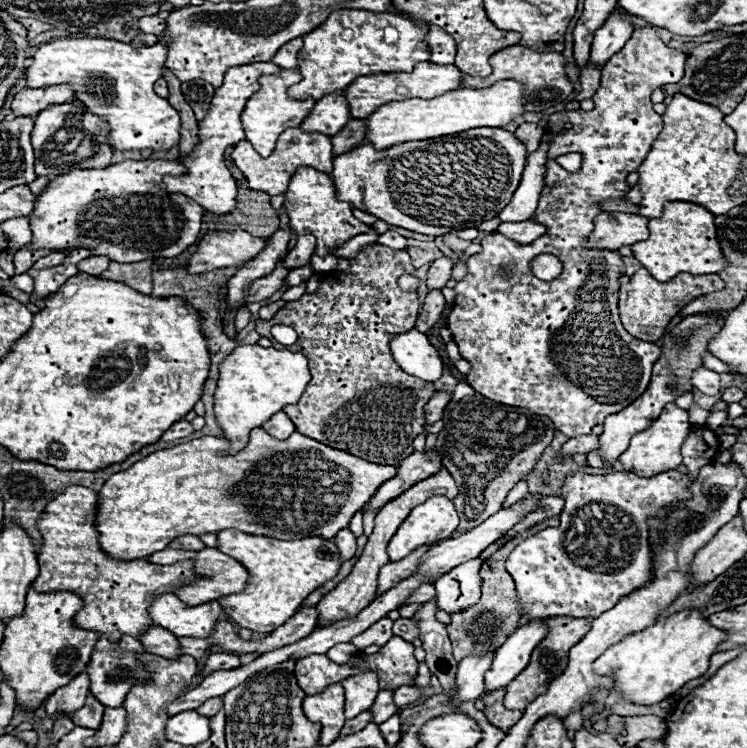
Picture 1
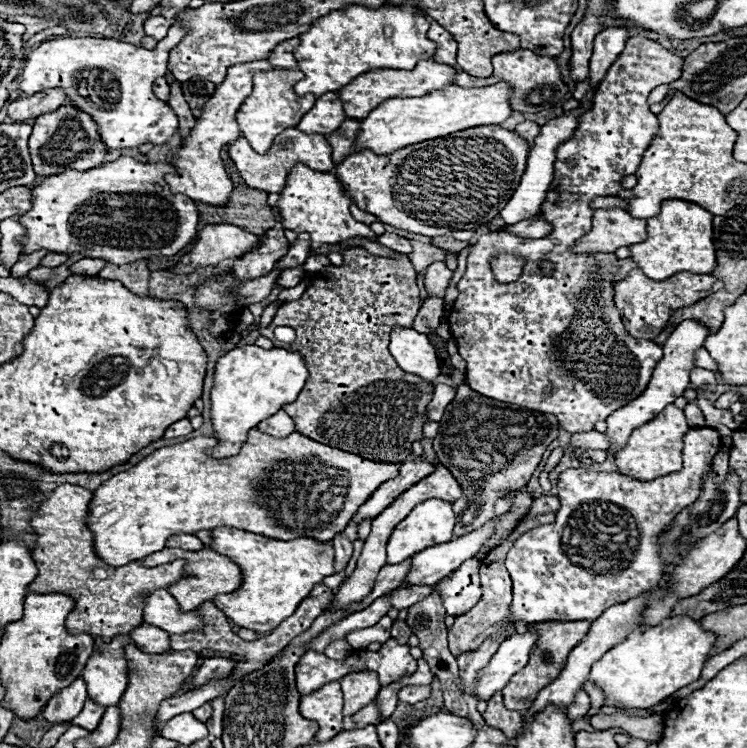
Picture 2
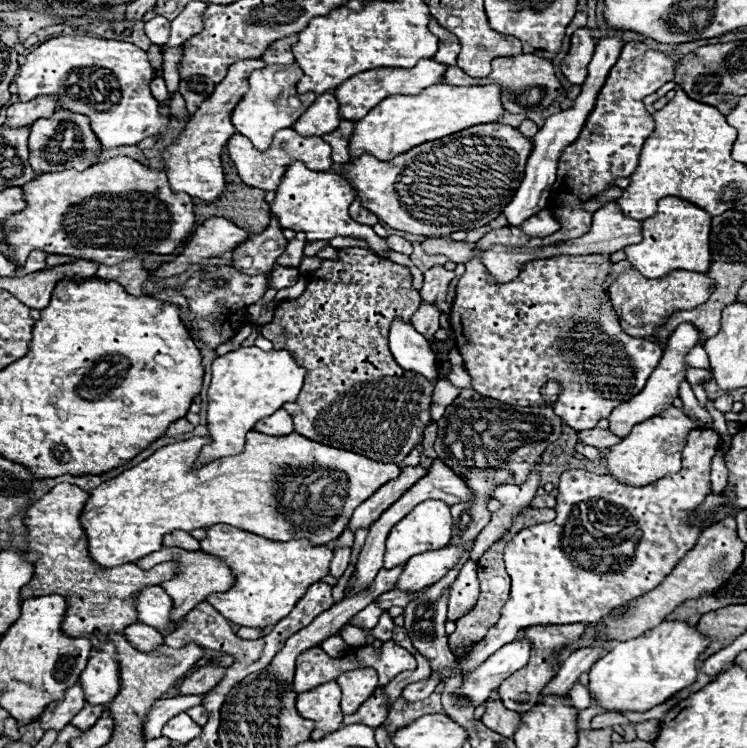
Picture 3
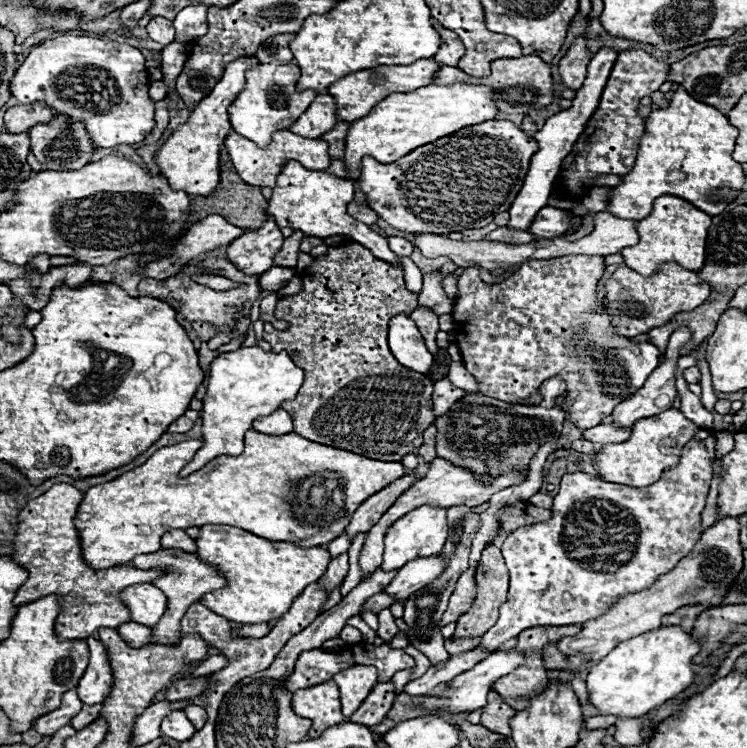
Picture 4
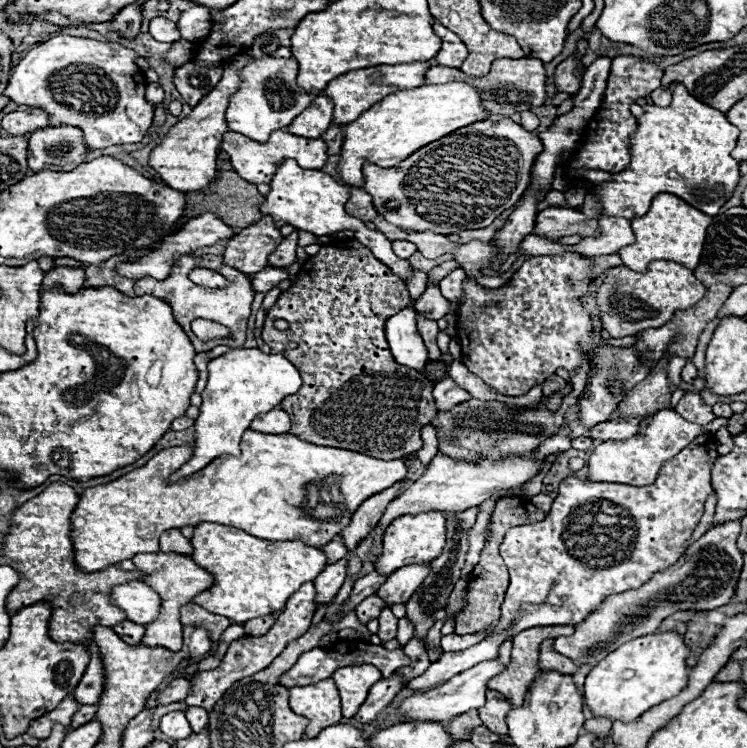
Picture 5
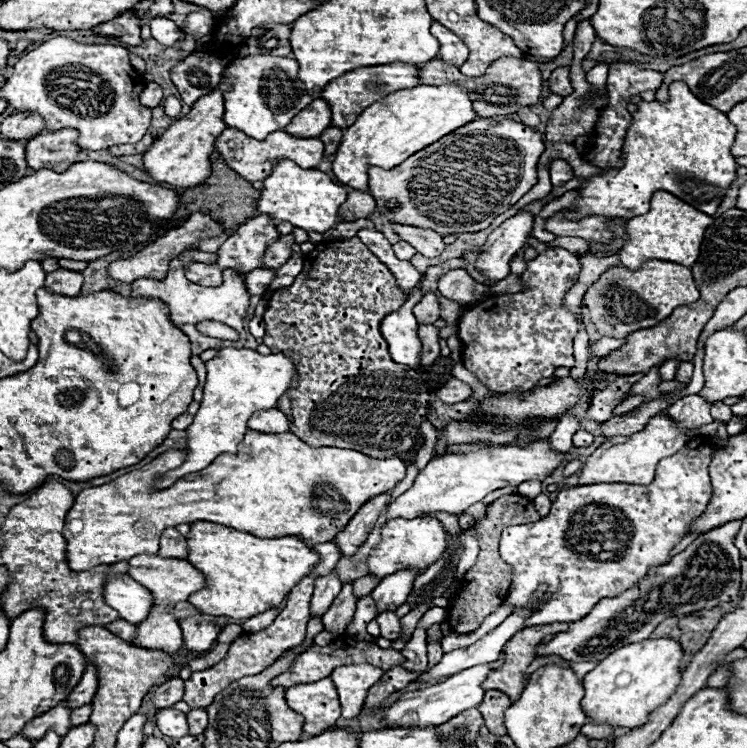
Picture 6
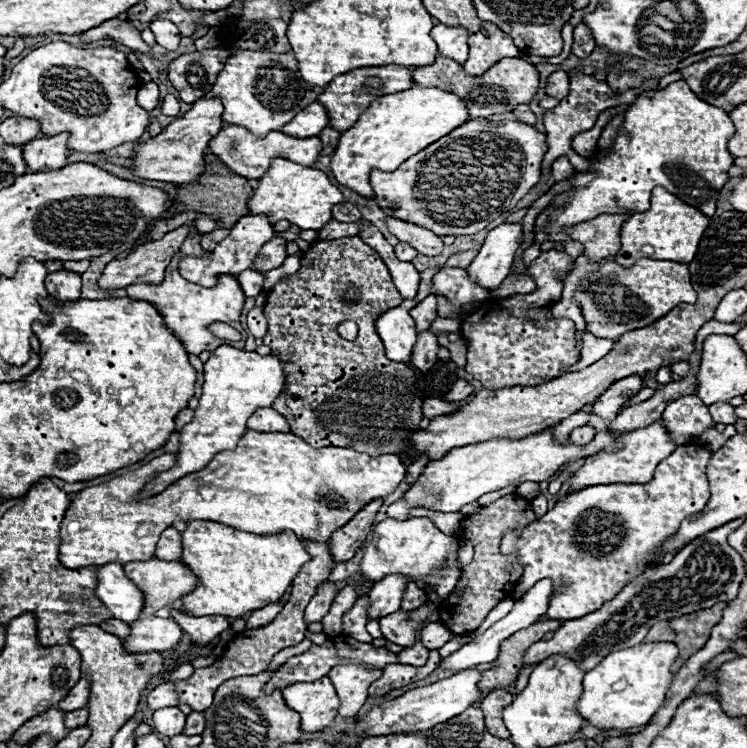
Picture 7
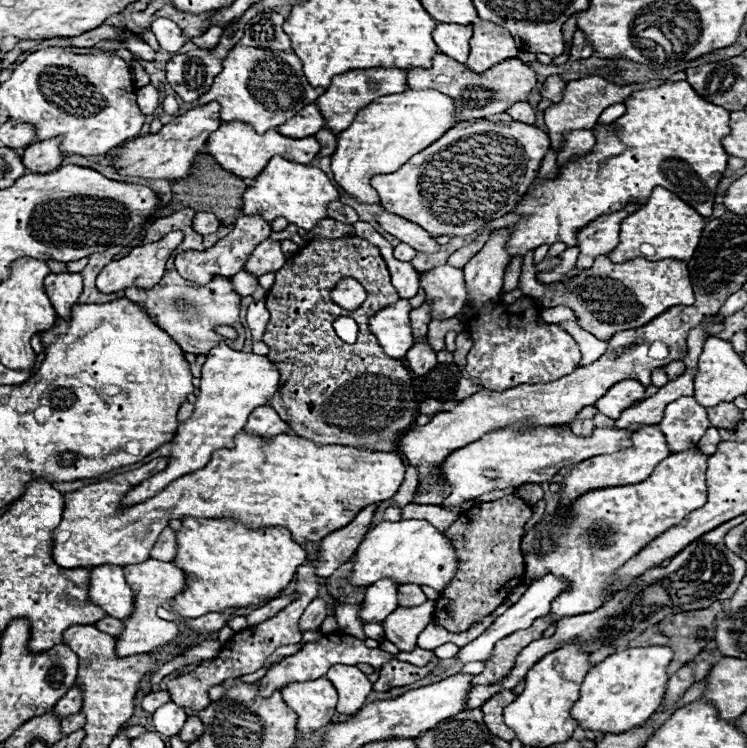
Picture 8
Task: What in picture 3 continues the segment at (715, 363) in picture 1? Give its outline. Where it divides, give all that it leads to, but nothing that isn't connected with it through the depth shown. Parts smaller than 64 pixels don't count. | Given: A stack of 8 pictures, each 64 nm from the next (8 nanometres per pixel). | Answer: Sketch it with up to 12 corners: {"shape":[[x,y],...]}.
{"shape":[[696,345],[686,356],[689,367],[710,370],[702,345]]}

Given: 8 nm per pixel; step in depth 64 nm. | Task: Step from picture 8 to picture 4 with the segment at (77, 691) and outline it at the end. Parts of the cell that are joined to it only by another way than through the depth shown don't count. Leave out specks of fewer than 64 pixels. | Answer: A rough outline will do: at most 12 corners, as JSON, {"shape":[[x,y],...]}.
{"shape":[[88,638],[90,664],[80,678],[80,700],[108,698],[114,676],[104,644]]}

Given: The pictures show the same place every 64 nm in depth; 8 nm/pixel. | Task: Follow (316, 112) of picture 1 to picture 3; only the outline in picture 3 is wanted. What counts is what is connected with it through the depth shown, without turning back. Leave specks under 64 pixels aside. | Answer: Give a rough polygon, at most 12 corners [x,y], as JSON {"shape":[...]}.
{"shape":[[332,92],[316,98],[292,128],[302,136],[334,132],[340,104]]}

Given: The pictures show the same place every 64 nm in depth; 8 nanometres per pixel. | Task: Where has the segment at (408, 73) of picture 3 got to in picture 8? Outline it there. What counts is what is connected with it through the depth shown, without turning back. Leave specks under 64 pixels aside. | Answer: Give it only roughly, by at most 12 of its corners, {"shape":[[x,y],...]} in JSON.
{"shape":[[402,68],[338,74],[316,100],[326,128],[346,130],[380,96],[400,94]]}

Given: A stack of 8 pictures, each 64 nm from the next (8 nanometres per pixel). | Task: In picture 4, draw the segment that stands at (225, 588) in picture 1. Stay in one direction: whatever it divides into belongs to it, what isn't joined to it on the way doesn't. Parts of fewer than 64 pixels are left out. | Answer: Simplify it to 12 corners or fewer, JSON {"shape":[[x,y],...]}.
{"shape":[[140,554],[140,570],[164,568],[152,584],[168,596],[152,626],[156,644],[178,644],[184,612],[226,578],[198,554]]}

